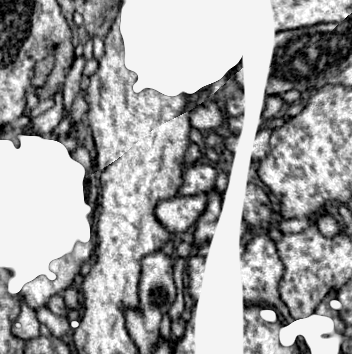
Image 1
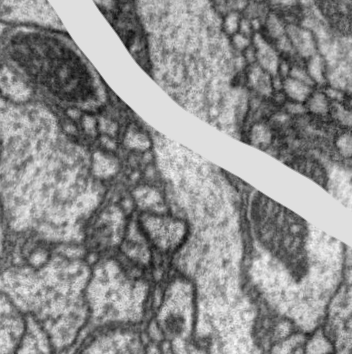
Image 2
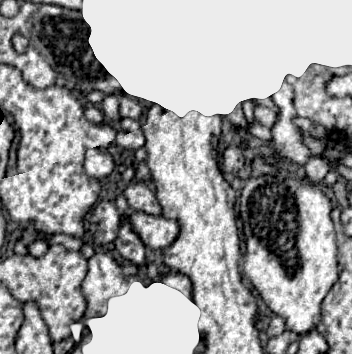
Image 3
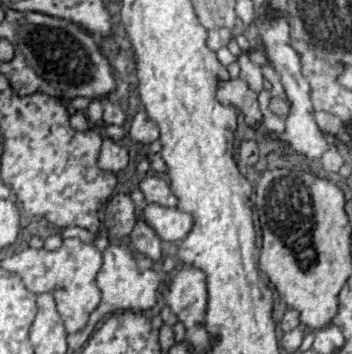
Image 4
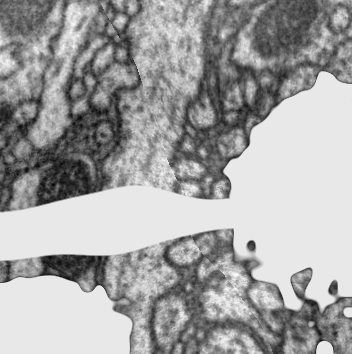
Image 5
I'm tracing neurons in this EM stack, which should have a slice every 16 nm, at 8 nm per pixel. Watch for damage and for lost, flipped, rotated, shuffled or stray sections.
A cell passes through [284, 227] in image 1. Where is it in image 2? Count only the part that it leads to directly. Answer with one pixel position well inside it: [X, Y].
[75, 252]

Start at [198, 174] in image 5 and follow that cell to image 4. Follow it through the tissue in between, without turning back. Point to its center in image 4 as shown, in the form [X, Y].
[154, 190]

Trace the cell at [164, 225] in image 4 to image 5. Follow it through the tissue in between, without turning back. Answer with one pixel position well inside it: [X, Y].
[186, 253]

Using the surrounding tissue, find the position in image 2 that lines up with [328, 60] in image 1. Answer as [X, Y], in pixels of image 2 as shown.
[47, 80]

